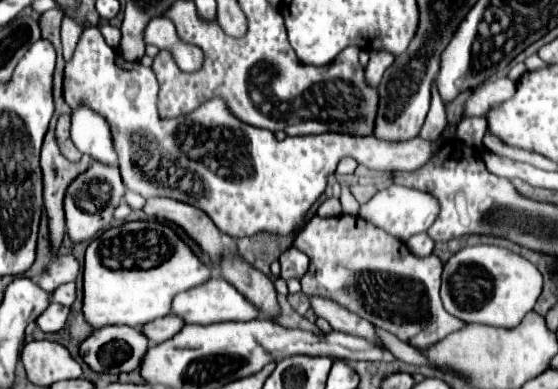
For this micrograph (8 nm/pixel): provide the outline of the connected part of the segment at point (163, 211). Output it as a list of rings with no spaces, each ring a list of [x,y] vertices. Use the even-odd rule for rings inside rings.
[[[149,197],[143,211],[151,217],[167,219],[183,227],[189,233],[189,237],[197,241],[201,249],[211,255],[213,261],[219,261],[223,253],[233,253],[237,249],[233,237],[223,235],[209,219],[207,213],[203,213],[201,209],[189,207],[187,203],[181,203],[169,197]]]

